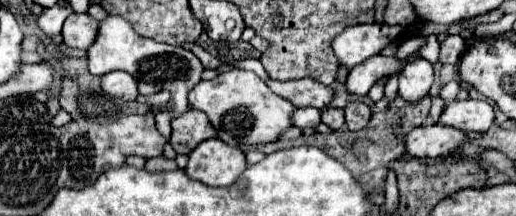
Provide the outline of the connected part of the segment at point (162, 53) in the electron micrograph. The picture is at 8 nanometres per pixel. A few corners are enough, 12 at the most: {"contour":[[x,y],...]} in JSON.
{"contour":[[121,16],[99,22],[89,72],[129,72],[143,96],[169,90],[189,110],[203,66],[181,46],[143,38]]}

